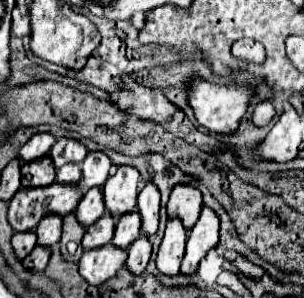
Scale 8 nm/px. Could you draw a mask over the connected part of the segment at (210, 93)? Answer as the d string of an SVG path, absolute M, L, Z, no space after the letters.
M199 79L191 81L189 103L195 111L197 121L215 133L233 133L245 115L252 96L255 94L255 84L242 85L211 85Z

